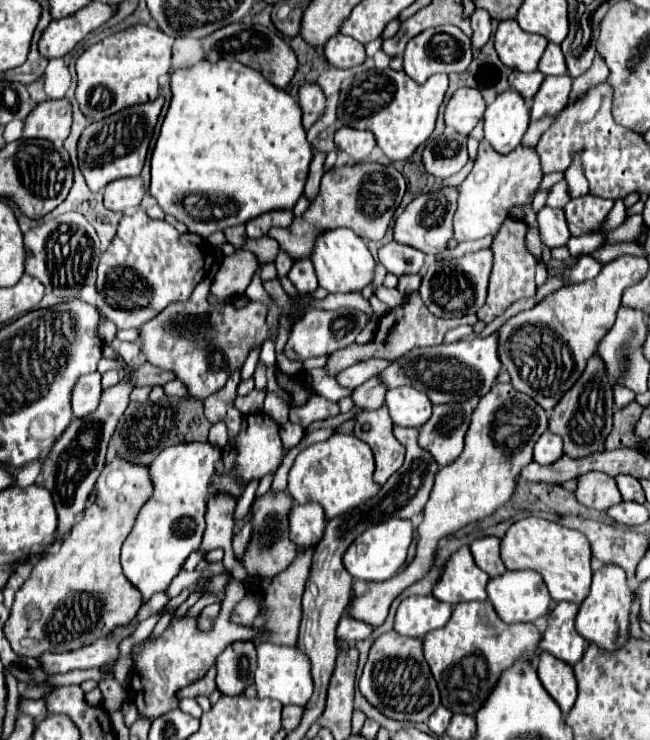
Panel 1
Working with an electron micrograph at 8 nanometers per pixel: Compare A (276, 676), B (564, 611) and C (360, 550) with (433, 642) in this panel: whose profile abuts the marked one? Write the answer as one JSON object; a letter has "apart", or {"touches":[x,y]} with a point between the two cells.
{"A":"apart","B":{"touches":[539,642]},"C":"apart"}

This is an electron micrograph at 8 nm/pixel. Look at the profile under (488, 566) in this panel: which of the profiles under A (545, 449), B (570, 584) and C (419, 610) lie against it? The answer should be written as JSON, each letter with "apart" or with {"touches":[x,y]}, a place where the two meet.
{"A":"apart","B":{"touches":[500,555]},"C":"apart"}

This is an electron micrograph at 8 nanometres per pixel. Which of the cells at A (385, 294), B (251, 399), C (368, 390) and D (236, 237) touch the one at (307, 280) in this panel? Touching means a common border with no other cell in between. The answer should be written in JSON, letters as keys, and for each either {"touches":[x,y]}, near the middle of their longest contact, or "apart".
{"A":"apart","B":"apart","C":"apart","D":"apart"}

